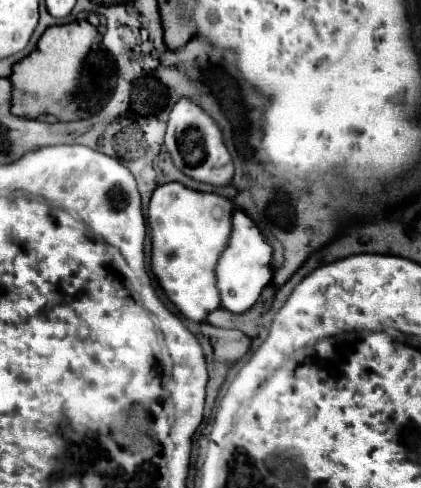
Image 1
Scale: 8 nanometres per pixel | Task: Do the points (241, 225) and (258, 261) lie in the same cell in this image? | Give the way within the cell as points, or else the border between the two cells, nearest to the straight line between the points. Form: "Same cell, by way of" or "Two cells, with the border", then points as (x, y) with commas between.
Same cell, by way of (254, 243)

